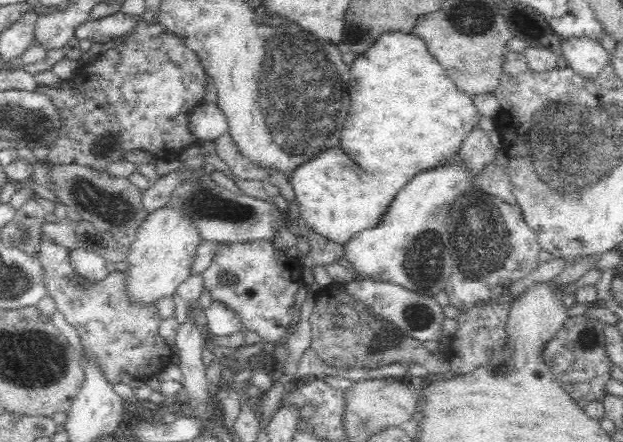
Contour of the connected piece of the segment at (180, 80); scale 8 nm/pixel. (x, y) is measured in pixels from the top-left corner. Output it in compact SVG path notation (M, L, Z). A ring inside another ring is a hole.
M147 22L140 23L130 32L130 36L124 44L121 44L118 48L112 48L101 52L99 59L95 59L91 64L93 65L92 75L79 71L79 73L75 74L74 77L71 77L69 80L60 80L55 87L37 85L34 90L36 93L46 95L51 101L51 104L60 111L60 120L62 124L64 124L62 127L63 129L58 133L58 138L54 143L51 143L51 146L46 147L47 157L43 160L43 163L48 166L75 164L93 169L96 172L105 173L107 167L109 167L111 163L123 161L125 155L131 153L131 151L147 151L155 159L168 160L175 156L175 154L181 155L190 145L195 145L195 143L199 141L191 130L189 130L188 117L190 112L204 100L204 90L207 85L205 71L200 67L199 60L196 59L195 53L189 52L187 48L179 44L179 40L171 35L171 32L167 32L163 26L159 24L148 24ZM67 129L74 129L74 135L73 137L69 137L69 139L64 137Z

